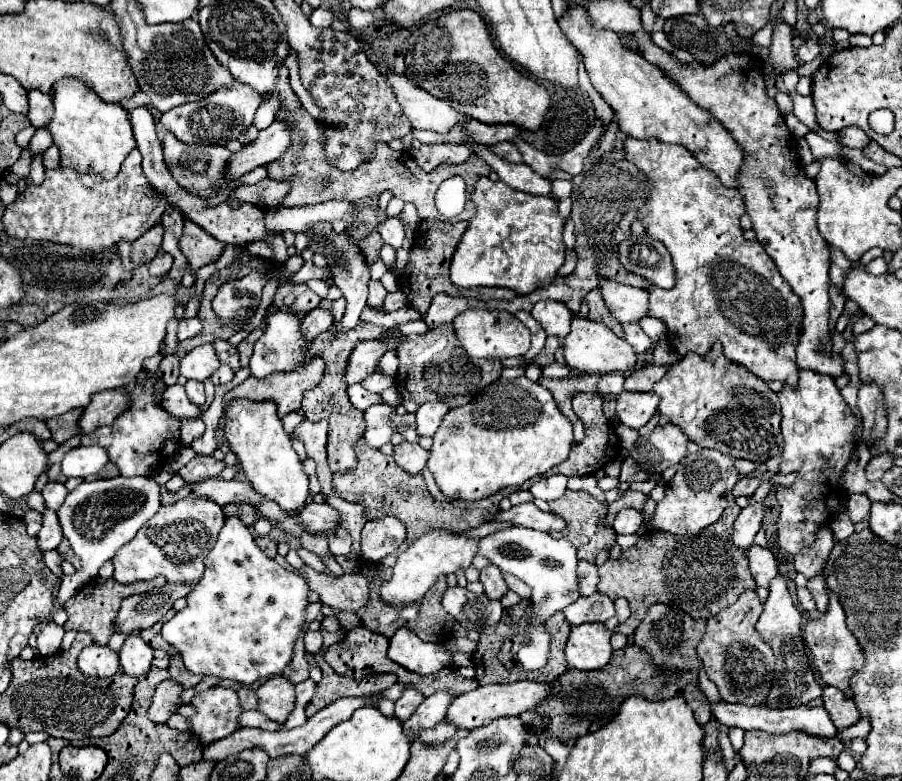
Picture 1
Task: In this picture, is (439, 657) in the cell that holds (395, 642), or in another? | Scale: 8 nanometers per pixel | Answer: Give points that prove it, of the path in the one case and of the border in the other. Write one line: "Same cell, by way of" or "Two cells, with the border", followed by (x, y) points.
Same cell, by way of (417, 655)

